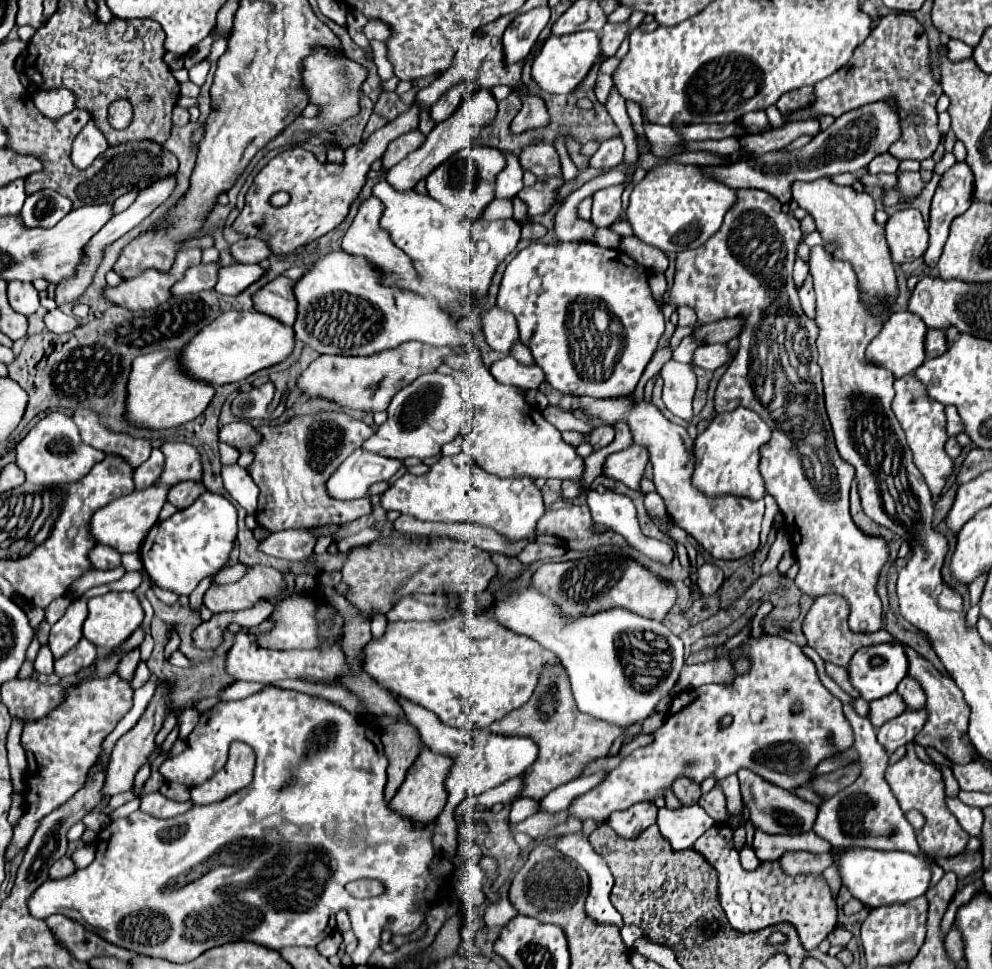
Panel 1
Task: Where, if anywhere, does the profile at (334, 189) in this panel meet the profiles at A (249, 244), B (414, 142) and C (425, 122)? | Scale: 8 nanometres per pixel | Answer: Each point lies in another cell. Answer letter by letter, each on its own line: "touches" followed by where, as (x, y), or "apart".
A: touches (264, 241)
B: touches (394, 139)
C: touches (419, 117)

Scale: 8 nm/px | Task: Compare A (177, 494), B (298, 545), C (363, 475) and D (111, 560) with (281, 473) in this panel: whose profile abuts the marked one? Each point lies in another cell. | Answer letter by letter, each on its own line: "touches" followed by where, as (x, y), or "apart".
A: apart
B: touches (292, 528)
C: touches (330, 476)
D: apart

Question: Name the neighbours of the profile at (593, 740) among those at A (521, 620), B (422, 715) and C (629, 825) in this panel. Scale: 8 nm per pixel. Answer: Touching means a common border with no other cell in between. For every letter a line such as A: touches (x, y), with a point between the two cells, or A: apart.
A: touches (577, 705)
B: touches (521, 736)
C: apart

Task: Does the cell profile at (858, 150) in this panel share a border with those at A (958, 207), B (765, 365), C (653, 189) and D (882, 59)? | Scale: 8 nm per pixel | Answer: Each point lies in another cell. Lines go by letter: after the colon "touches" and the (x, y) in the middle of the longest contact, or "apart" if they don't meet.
A: apart
B: touches (762, 191)
C: touches (719, 179)
D: touches (878, 102)

